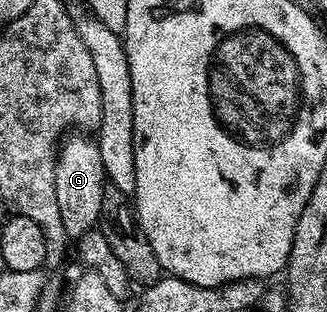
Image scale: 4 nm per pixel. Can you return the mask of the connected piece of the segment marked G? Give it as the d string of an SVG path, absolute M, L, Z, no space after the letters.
M86 135L74 136L78 137L67 136L57 150L54 182L56 183L56 207L60 207L60 223L64 223L66 236L70 239L81 239L97 226L100 199L104 197L104 187L108 182L96 141Z

